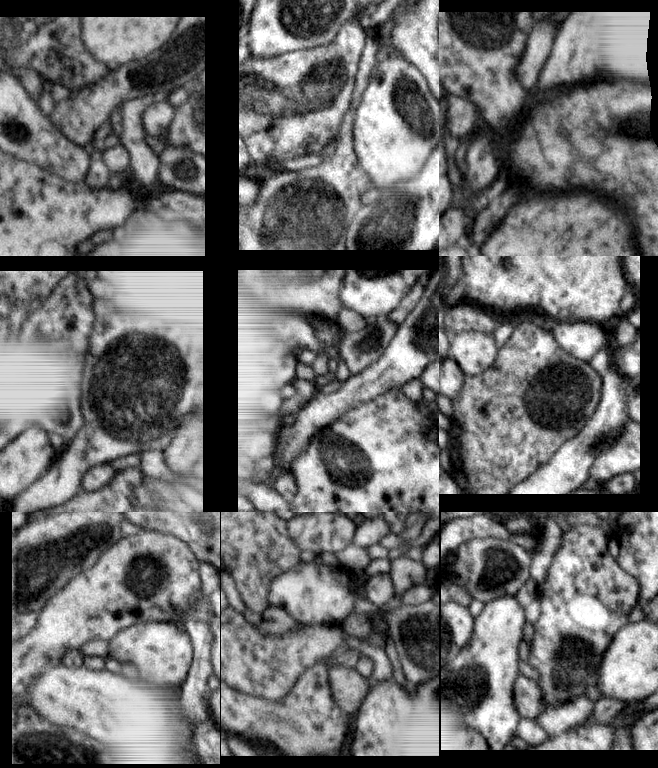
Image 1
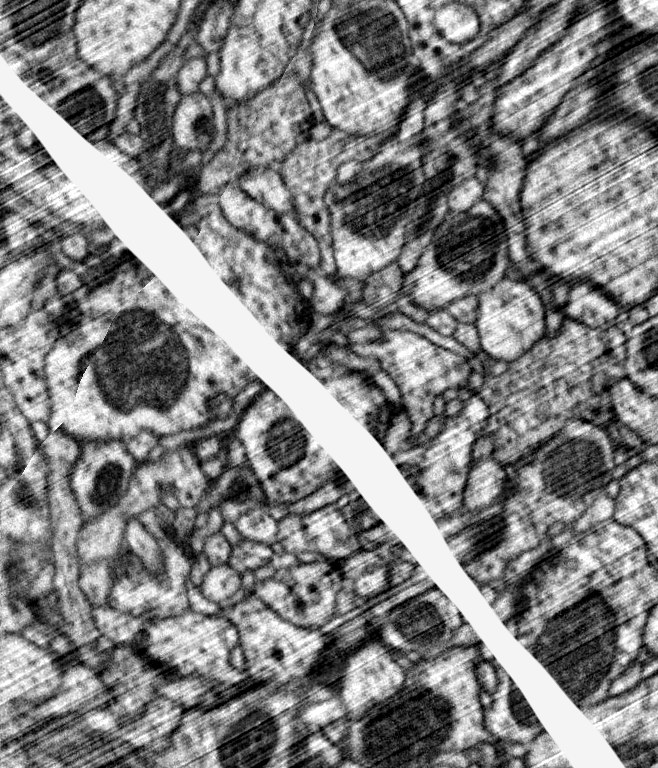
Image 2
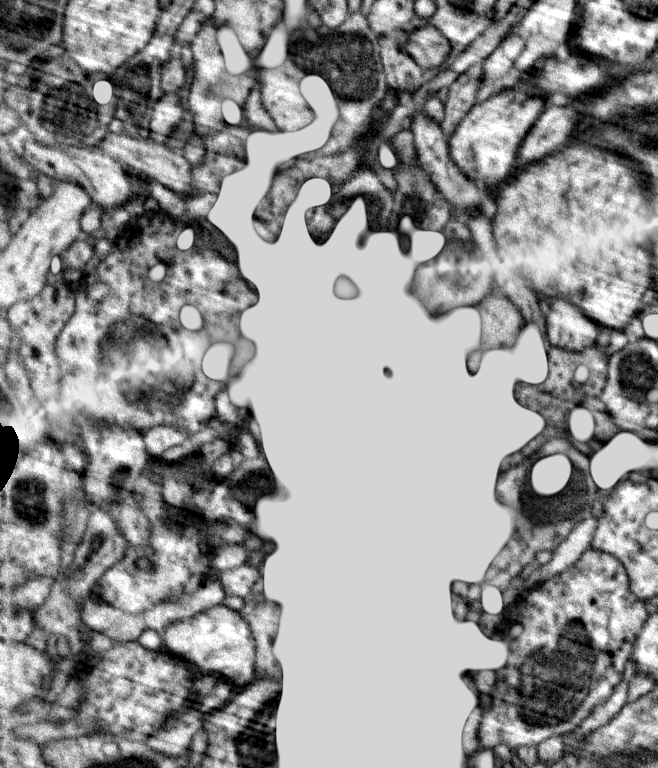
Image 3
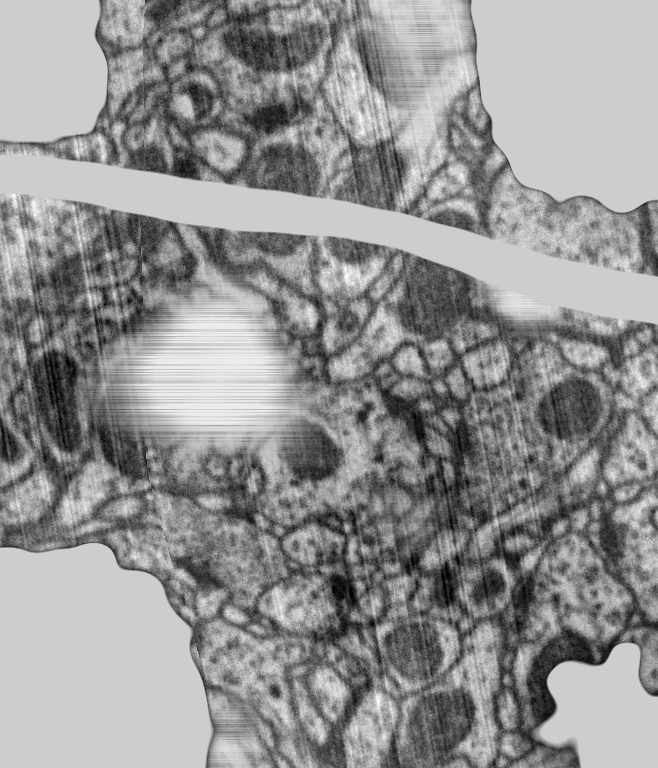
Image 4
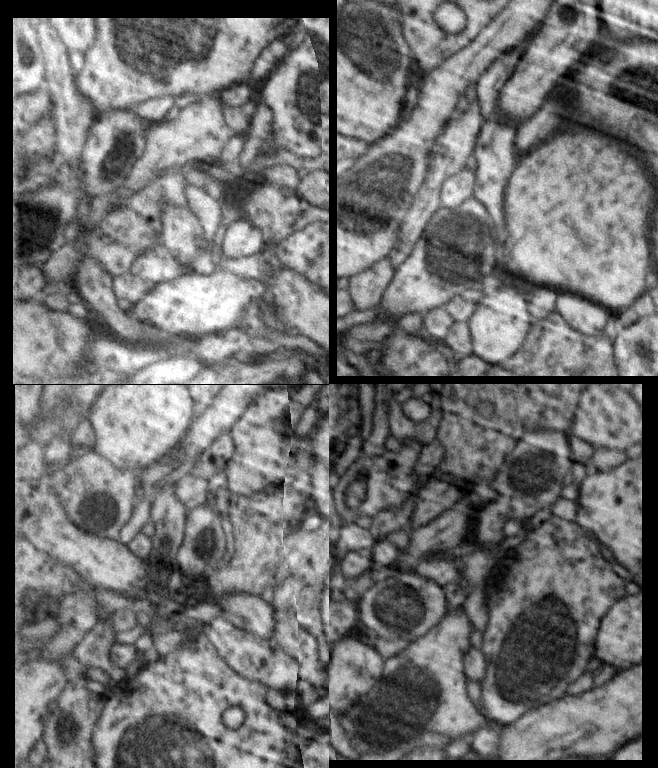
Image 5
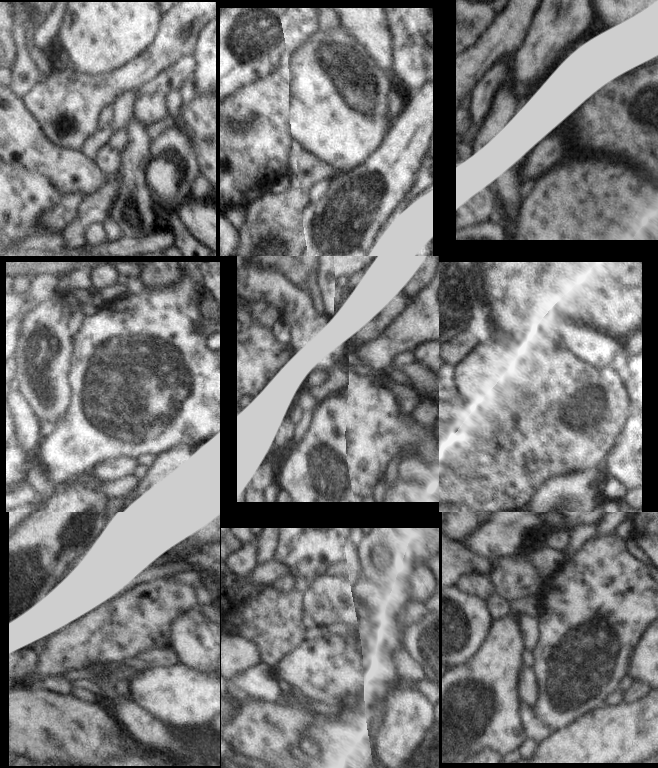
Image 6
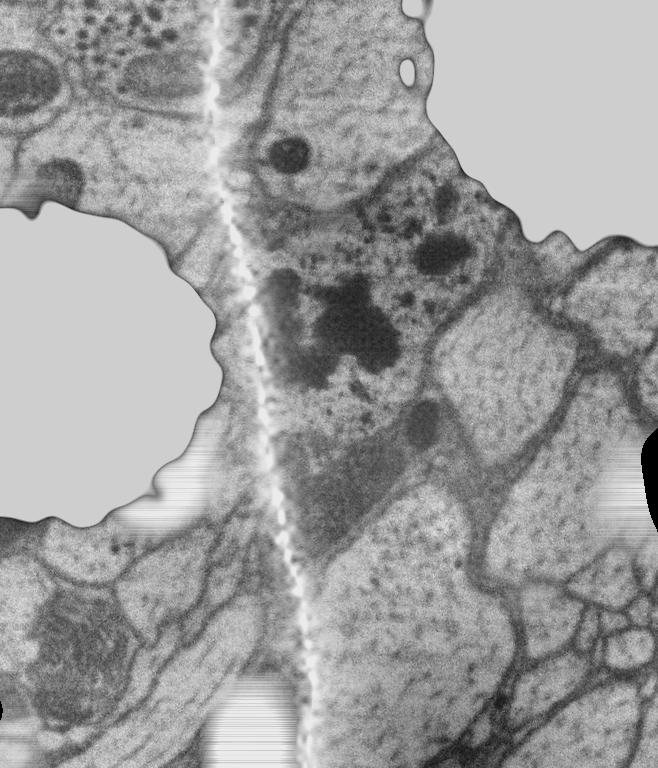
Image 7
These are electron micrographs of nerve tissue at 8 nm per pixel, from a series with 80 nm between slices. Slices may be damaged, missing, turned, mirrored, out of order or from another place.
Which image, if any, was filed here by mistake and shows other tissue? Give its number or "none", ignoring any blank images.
7

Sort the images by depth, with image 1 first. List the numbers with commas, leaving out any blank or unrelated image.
1, 4, 6, 5, 2, 3

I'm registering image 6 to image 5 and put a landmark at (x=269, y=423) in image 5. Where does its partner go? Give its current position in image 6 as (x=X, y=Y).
(x=224, y=37)

